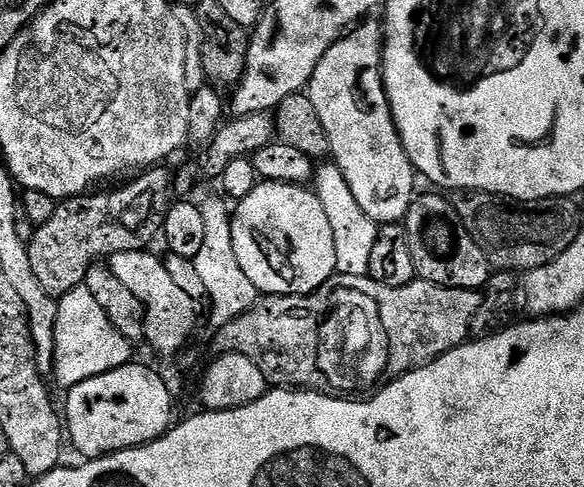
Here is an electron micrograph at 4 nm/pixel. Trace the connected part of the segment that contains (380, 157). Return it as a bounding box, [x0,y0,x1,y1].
[307,21,415,223]

